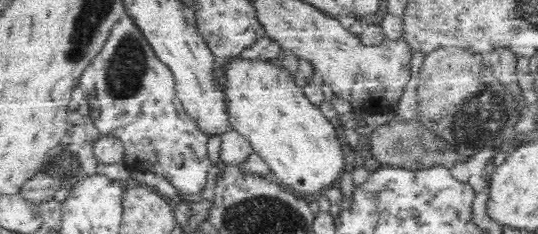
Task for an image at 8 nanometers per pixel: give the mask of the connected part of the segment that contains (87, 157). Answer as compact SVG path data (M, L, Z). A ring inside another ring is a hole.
M77 110L67 112L67 133L58 146L48 152L41 169L24 186L20 193L33 203L40 204L54 199L54 193L66 188L74 188L78 182L96 173L98 158L94 153L94 144L101 137L92 115L82 115Z

